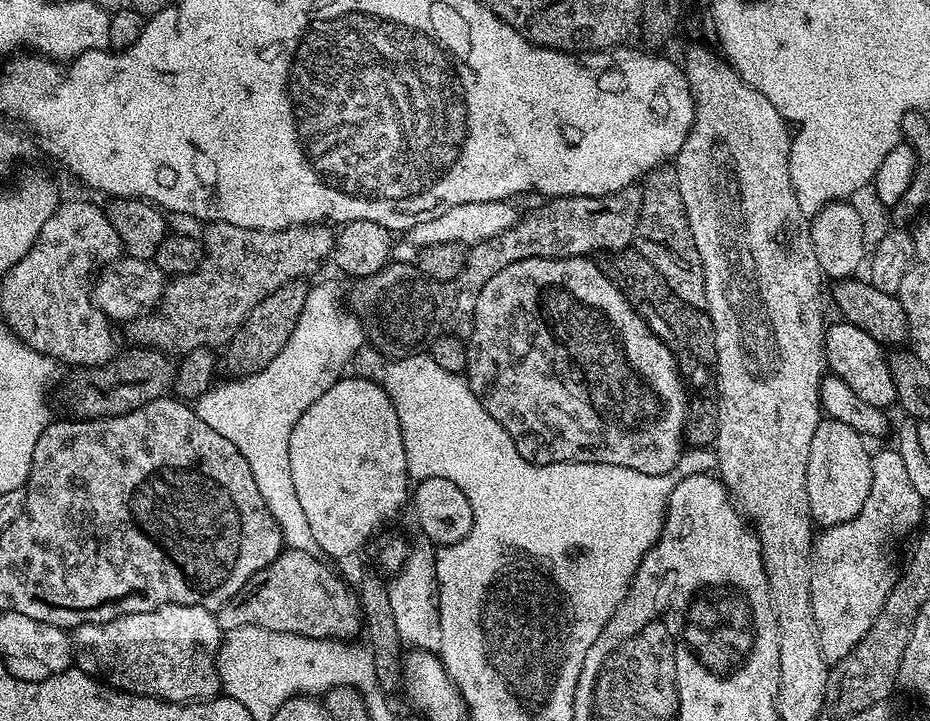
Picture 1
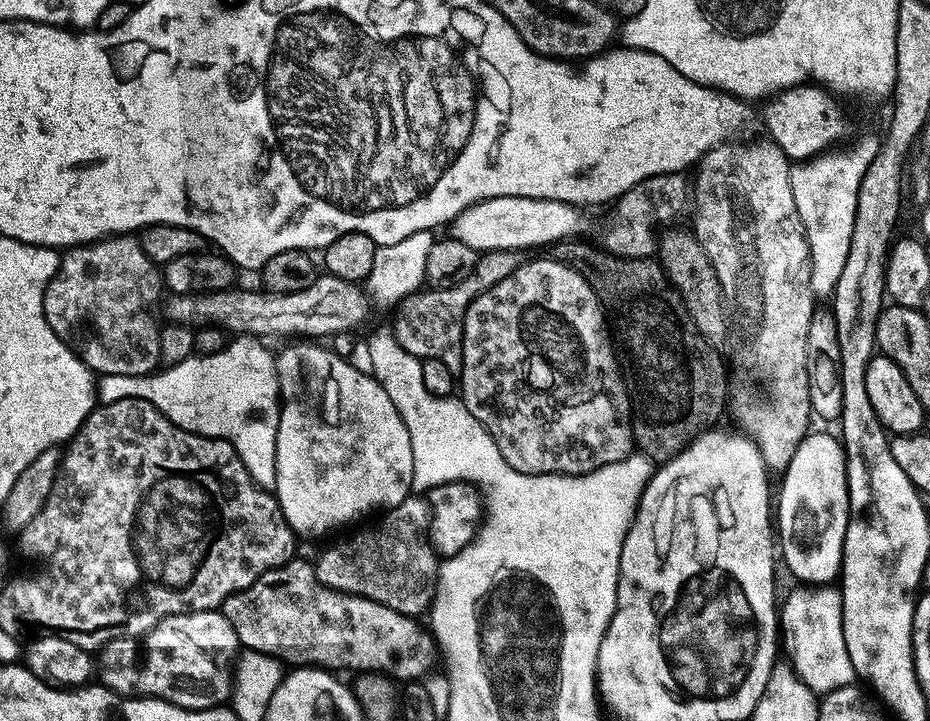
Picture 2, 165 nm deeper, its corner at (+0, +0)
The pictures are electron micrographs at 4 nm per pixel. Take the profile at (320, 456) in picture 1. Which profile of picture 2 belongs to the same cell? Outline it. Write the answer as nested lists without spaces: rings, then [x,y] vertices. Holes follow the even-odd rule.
[[[308,348],[304,352],[305,369],[308,372],[320,373],[320,384],[324,384],[324,400],[320,400],[320,408],[308,408],[308,412],[295,412],[291,406],[281,411],[280,417],[284,419],[284,428],[278,426],[276,439],[276,486],[274,494],[280,502],[280,509],[288,525],[292,527],[297,537],[322,536],[338,528],[342,528],[354,520],[370,513],[372,510],[392,509],[411,495],[413,491],[413,447],[410,446],[410,430],[406,430],[406,422],[402,422],[402,414],[394,406],[390,394],[386,394],[376,377],[362,374],[362,370],[354,370],[351,359],[335,356],[324,348]]]

